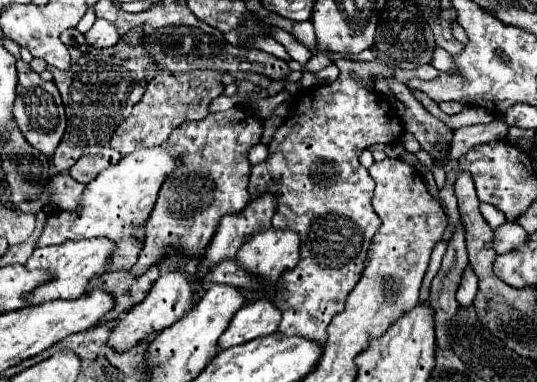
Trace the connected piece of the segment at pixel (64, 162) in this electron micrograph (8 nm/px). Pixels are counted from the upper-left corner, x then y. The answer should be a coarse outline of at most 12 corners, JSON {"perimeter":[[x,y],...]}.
{"perimeter":[[61,34],[69,70],[53,74],[67,130],[53,154],[67,172],[105,146],[157,76],[145,37],[91,48]]}

